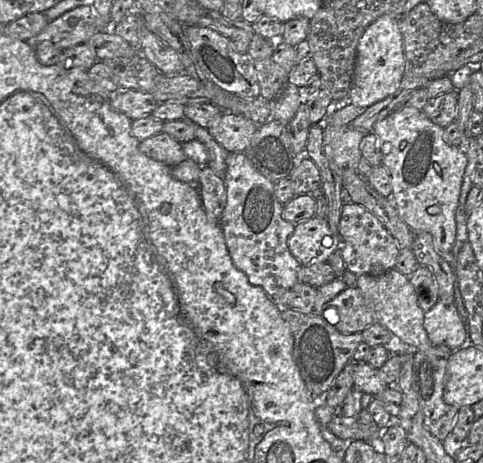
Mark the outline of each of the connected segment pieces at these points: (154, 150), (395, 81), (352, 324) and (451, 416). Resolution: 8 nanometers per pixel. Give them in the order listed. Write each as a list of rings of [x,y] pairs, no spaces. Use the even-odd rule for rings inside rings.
[[[165,132],[141,141],[139,149],[148,157],[169,167],[178,165],[187,159],[183,144]]]
[[[389,14],[380,16],[365,29],[358,41],[348,102],[362,110],[394,93],[404,78],[405,56],[398,18]]]
[[[347,286],[326,302],[321,316],[343,334],[362,333],[376,322],[368,301],[356,286]]]
[[[431,346],[427,350],[418,349],[413,358],[412,387],[417,395],[427,430],[441,442],[452,433],[459,408],[447,404],[443,399],[445,377],[449,358],[453,351],[447,346]]]

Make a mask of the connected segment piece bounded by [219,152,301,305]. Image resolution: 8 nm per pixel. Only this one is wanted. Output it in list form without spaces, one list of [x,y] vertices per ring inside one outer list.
[[[245,152],[228,154],[223,179],[226,187],[226,202],[219,225],[232,261],[247,275],[252,285],[260,286],[279,305],[282,295],[299,282],[298,272],[301,264],[293,257],[288,248],[288,238],[293,233],[295,225],[282,218],[284,205],[278,201],[275,195],[275,183],[254,167]]]

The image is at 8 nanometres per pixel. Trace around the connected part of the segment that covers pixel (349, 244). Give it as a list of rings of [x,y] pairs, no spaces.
[[[353,202],[343,204],[338,232],[341,256],[346,269],[353,274],[379,275],[395,268],[401,249],[383,223],[363,206]]]

